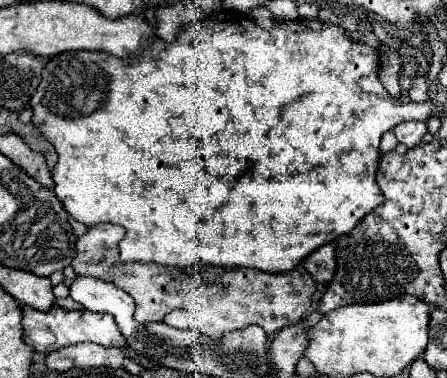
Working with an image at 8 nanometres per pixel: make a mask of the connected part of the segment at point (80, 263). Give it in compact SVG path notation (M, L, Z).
M113 223L89 227L87 233L77 239L77 257L73 259L71 267L77 275L115 283L129 293L137 305L135 319L141 323L163 321L165 317L165 323L172 327L181 330L197 327L209 337L221 337L227 331L259 325L267 335L271 335L289 323L301 321L305 311L311 307L311 295L317 291L317 283L303 265L297 265L289 273L227 269L217 283L213 283L201 275L201 265L189 269L169 269L157 263L123 263L117 249L123 235L125 229Z

